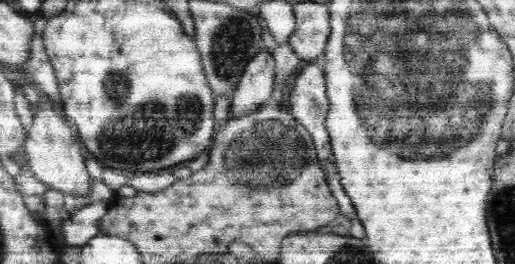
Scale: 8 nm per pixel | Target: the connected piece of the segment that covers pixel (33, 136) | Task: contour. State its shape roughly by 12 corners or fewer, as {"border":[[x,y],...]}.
{"border":[[40,102],[24,142],[34,178],[88,197],[93,177],[60,106]]}

